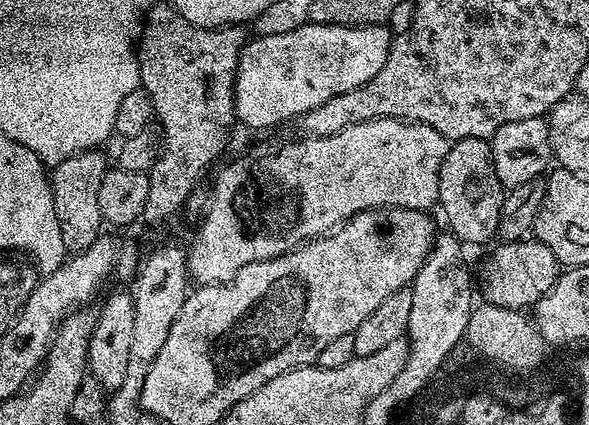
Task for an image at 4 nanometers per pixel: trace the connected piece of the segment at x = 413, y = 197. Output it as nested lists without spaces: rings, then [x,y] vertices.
[[[380,117],[374,121],[355,123],[351,127],[343,127],[335,135],[326,137],[311,137],[308,135],[300,138],[302,141],[281,141],[278,145],[257,145],[250,153],[229,161],[217,173],[213,181],[213,194],[209,197],[209,206],[205,209],[205,218],[193,237],[193,246],[187,249],[187,266],[190,278],[197,283],[216,283],[226,281],[247,263],[255,263],[263,259],[275,259],[284,253],[290,253],[298,245],[313,240],[314,237],[324,237],[326,233],[345,224],[357,213],[368,209],[423,209],[432,210],[439,199],[439,167],[443,167],[443,159],[447,155],[450,142],[435,127],[421,125],[418,121],[402,121],[399,117]]]

